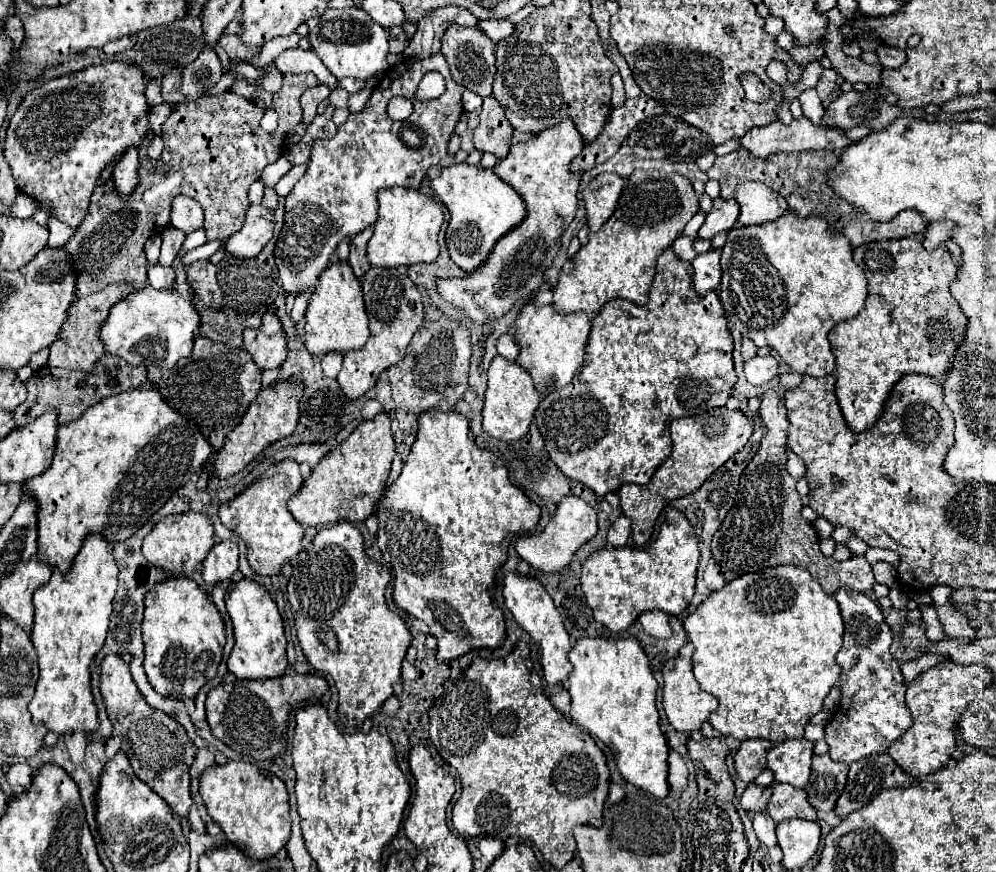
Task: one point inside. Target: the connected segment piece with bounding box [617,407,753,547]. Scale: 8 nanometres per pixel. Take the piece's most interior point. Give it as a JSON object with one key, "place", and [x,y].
{"place":[702,443]}

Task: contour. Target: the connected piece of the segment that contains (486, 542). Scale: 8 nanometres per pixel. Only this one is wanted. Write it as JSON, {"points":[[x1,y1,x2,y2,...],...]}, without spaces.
{"points":[[427,411,419,417,419,431,417,431,417,441,413,443,413,449,403,465,403,471,399,475,399,479,387,489,383,503,377,507,377,517,379,517,379,533,377,533,377,545,383,553,383,559,389,563,389,567,393,569,393,601,397,607,405,609,409,615,413,615,415,619,423,621,429,627,429,633,437,639,437,661,439,663,449,663,453,659,463,657,465,653,473,651,473,649,497,649,503,641,505,641,505,619,503,619,503,611,495,605,493,597,491,597,491,589,495,587,495,575,497,569,507,561,507,549,509,543,513,541,515,533,523,535,523,533,531,533,537,529,539,523,539,515,541,509,539,505,535,505,521,489,517,489,509,477,507,477,507,467,503,465,503,461,499,457,495,457,489,451,483,451,475,445,475,441,471,441,469,437,469,419,461,413,449,411,449,413,441,413,441,411]]}

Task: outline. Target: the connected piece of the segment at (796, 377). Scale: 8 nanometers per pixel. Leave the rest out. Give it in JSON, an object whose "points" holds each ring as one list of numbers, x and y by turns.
{"points":[[791,371,791,373,783,373,783,375,779,377,779,385,781,385,781,389,785,389,785,391,795,389,799,383,801,383,801,375,795,373,795,371]]}

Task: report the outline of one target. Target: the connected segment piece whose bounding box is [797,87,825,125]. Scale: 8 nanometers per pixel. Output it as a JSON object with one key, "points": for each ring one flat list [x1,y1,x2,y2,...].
{"points":[[811,87,811,89,805,89,797,99,801,101,803,115,805,115,807,119,811,119,813,123,823,125,823,113,825,113,825,109,823,109,823,105,821,105,821,99,819,99,817,91,815,91,813,87]]}

